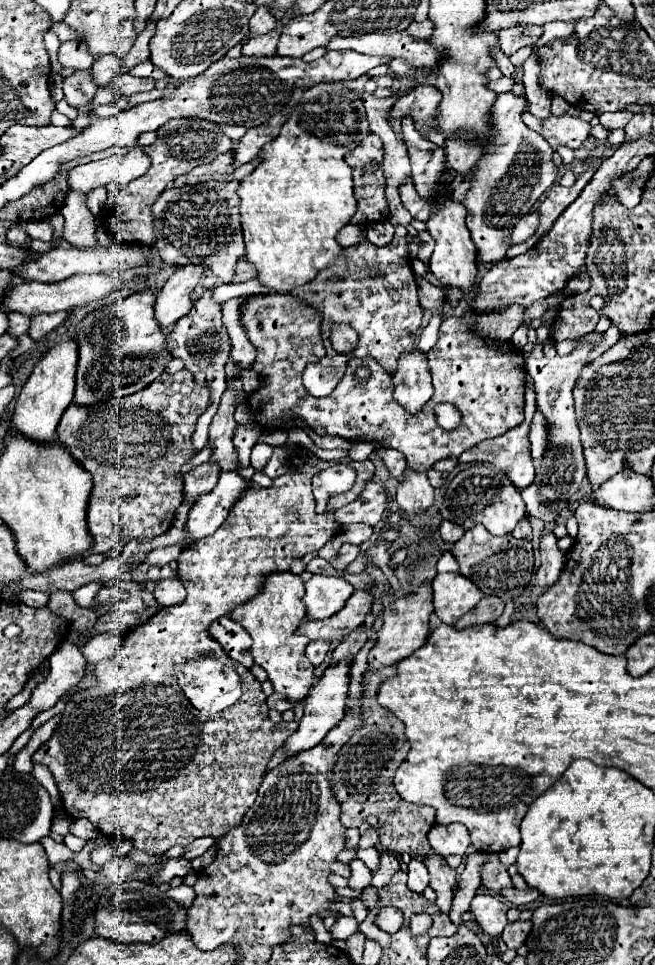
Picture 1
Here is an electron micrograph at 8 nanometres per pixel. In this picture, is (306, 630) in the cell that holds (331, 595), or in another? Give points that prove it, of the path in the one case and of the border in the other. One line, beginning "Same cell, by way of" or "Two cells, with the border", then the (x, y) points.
Two cells, with the border (306, 620), (330, 618), (330, 616), (344, 608), (348, 598), (352, 596), (355, 589)

